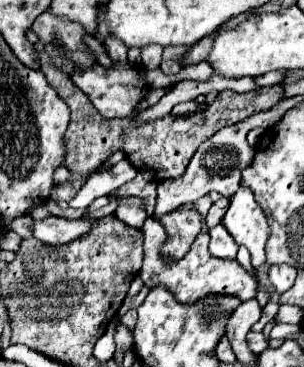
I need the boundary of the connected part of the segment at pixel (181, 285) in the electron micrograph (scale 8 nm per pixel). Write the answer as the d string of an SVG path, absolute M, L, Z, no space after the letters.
M147 217L143 225L143 235L145 235L145 259L143 259L143 269L139 277L149 289L163 285L167 291L175 295L179 303L185 303L185 305L193 305L209 295L233 295L241 301L255 297L257 281L249 273L245 273L245 269L237 261L223 261L223 259L209 255L209 249L207 249L209 233L207 231L197 235L195 243L191 245L191 251L181 261L171 261L171 263L165 261L159 253L161 245L165 243L165 229L161 227L161 223L157 223L153 217Z

